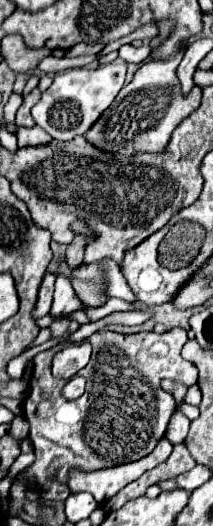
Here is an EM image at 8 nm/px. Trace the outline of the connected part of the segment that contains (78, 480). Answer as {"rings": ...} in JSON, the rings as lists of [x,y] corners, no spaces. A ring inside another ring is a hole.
{"rings":[[[162,438],[158,442],[158,446],[154,448],[154,452],[148,454],[146,458],[140,458],[140,460],[136,460],[132,464],[104,468],[104,470],[94,470],[94,472],[72,470],[72,474],[68,476],[66,484],[68,484],[72,494],[90,492],[98,504],[104,504],[112,496],[116,496],[118,490],[122,490],[130,482],[138,480],[144,472],[148,472],[154,466],[162,464],[164,460],[168,460],[170,452],[172,452],[172,444],[166,438]]]}

